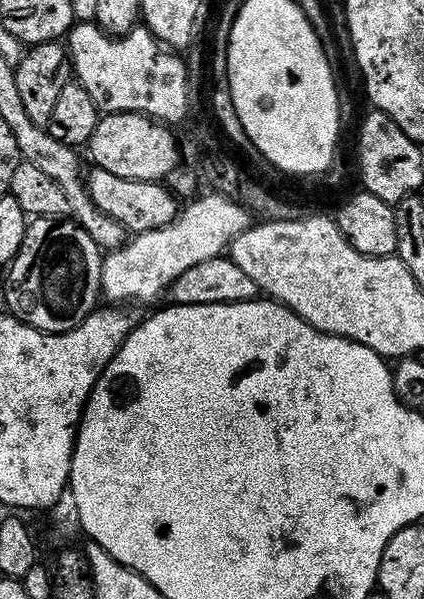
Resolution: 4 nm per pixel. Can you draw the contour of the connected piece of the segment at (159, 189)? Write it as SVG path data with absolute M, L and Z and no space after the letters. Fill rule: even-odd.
M92 166L86 172L85 182L93 205L97 205L97 209L101 209L101 213L113 217L113 221L117 221L131 233L152 231L169 225L181 210L180 200L174 190L170 186L162 187L164 184L159 181L117 177L105 169Z

